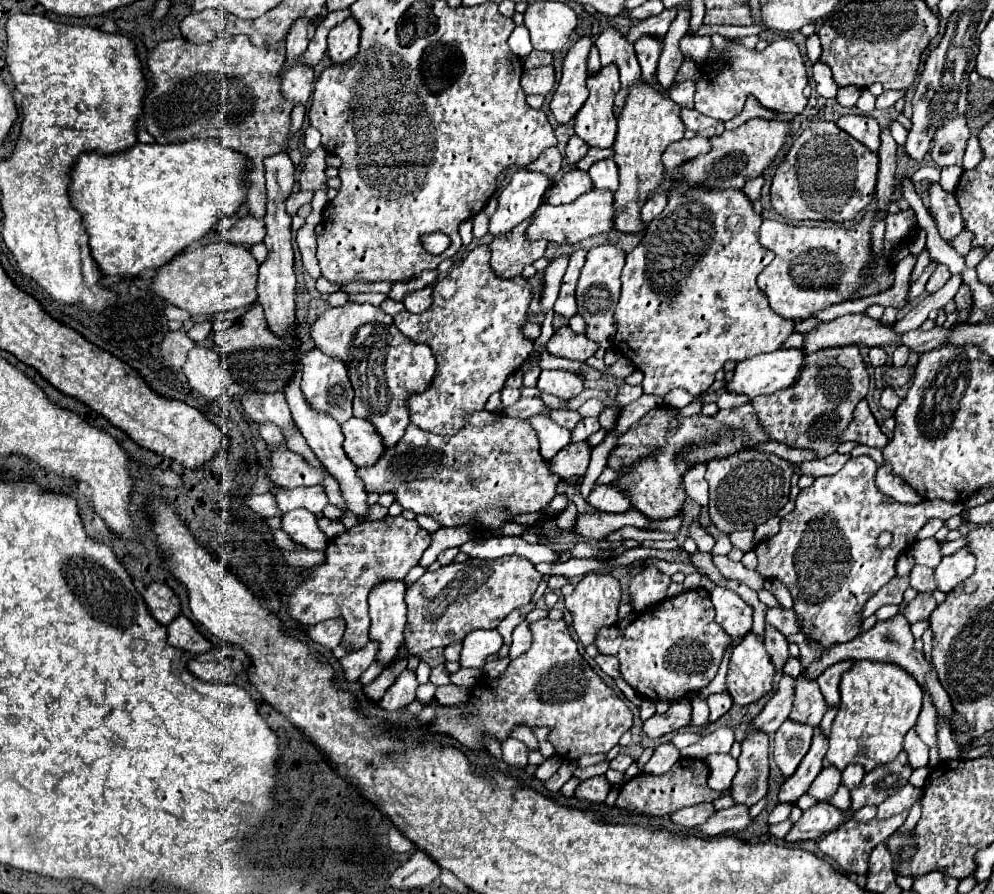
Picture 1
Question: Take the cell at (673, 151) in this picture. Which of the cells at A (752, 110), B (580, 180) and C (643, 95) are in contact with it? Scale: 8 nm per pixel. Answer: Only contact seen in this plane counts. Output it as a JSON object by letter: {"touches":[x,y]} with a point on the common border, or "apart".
{"A":"apart","B":"apart","C":{"touches":[664,152]}}

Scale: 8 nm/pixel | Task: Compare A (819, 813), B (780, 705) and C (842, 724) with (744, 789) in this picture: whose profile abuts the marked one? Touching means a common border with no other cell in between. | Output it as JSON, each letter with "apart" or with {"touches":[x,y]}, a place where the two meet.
{"A":"apart","B":{"touches":[759,730]},"C":"apart"}

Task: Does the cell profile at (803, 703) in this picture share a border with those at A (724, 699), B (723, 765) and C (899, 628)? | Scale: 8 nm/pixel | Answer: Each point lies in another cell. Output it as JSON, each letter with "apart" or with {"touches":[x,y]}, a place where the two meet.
{"A":"apart","B":"apart","C":{"touches":[807,677]}}

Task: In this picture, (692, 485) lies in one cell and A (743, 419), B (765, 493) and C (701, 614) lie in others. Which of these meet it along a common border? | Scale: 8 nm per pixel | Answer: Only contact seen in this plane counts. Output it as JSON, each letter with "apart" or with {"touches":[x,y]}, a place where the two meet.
{"A":{"touches":[686,472]},"B":{"touches":[707,485]},"C":"apart"}

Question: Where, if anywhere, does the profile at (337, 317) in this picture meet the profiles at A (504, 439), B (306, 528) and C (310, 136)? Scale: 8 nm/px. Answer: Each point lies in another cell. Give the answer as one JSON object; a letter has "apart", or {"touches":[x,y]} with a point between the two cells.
{"A":{"touches":[400,440]},"B":"apart","C":"apart"}

